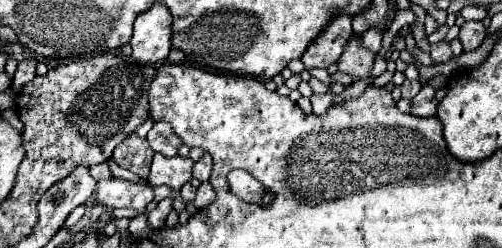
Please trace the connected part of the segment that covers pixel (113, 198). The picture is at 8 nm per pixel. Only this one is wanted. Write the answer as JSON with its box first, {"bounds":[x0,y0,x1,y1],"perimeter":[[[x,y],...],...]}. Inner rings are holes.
{"bounds":[97,179,153,213],"perimeter":[[[103,179],[97,183],[97,201],[105,207],[127,207],[145,213],[145,207],[153,201],[153,187],[123,179]]]}

